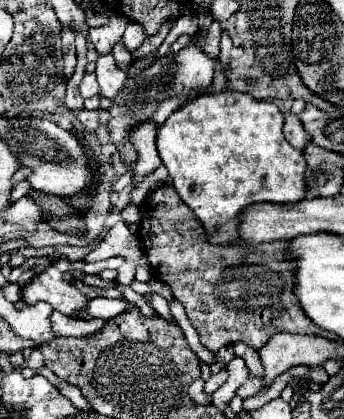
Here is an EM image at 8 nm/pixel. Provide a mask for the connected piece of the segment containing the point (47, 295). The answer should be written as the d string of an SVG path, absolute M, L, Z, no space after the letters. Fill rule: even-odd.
M55 269L33 277L33 281L27 287L23 287L21 299L29 305L35 305L37 301L49 301L53 309L67 313L71 317L89 301L89 297L85 297L79 289L67 283L63 279L63 273Z

